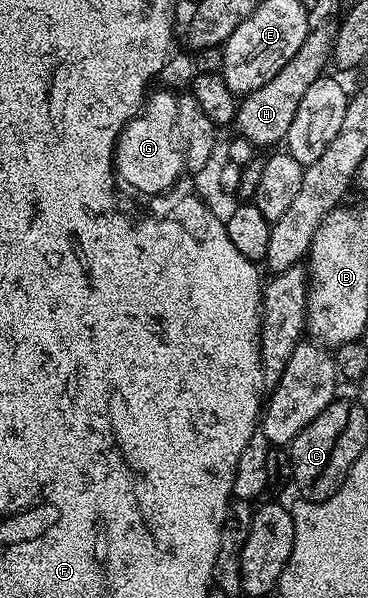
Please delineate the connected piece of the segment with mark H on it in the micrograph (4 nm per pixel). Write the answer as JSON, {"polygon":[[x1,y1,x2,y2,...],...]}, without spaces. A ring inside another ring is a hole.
{"polygon":[[309,30,306,41,302,41,302,49,298,49,298,53,294,53,294,57,290,57,290,61,262,85,262,89,254,89,239,100,234,120,235,134,239,138,250,141,257,149,275,148,287,140,290,121,294,121,294,113,298,113,298,105,302,105,302,96,325,74,324,66,329,66,332,36,331,30]]}

